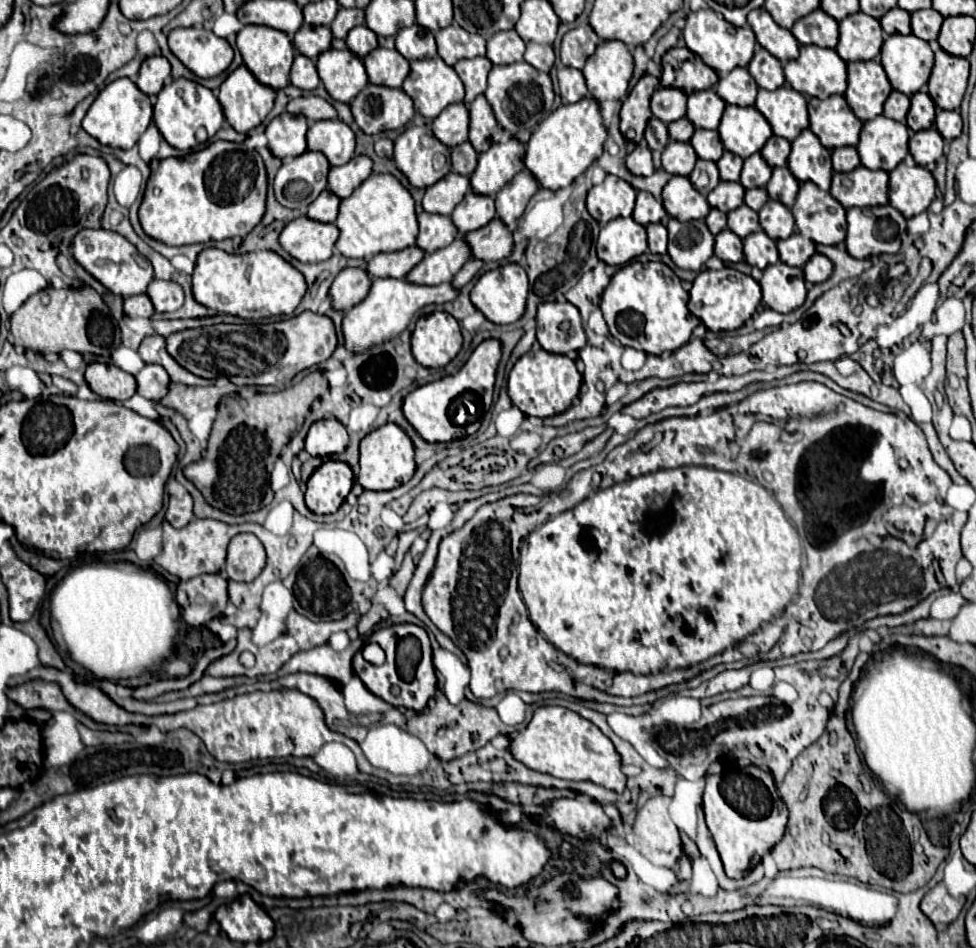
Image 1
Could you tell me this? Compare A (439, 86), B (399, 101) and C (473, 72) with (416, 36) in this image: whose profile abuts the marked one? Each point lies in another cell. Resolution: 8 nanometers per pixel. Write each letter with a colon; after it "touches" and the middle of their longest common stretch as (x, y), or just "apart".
A: touches (422, 58)
B: apart
C: apart

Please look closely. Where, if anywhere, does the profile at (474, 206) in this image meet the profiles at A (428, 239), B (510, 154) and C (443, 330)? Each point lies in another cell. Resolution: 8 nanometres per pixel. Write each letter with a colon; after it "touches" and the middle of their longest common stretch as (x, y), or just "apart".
A: touches (455, 225)
B: touches (481, 194)
C: apart

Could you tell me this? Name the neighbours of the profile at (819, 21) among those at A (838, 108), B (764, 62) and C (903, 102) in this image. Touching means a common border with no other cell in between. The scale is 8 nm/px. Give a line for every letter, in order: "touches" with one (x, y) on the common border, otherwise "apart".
A: apart
B: apart
C: apart

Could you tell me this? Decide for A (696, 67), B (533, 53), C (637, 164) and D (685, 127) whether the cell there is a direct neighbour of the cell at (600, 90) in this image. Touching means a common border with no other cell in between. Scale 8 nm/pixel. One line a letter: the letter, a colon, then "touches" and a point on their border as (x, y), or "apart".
A: apart
B: apart
C: apart
D: apart

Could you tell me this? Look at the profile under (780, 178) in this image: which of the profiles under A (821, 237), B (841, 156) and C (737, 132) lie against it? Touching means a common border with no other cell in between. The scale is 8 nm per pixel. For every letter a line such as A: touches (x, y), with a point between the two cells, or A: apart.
A: touches (796, 196)
B: apart
C: apart

